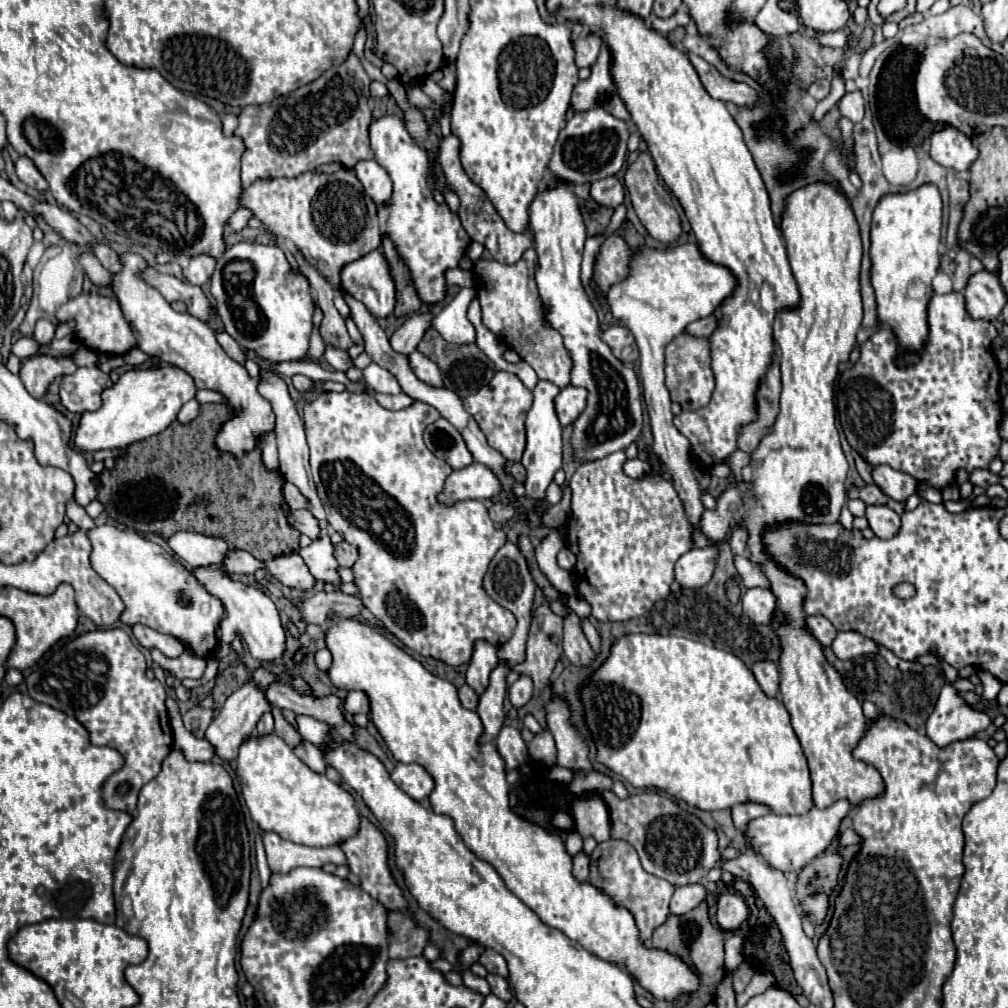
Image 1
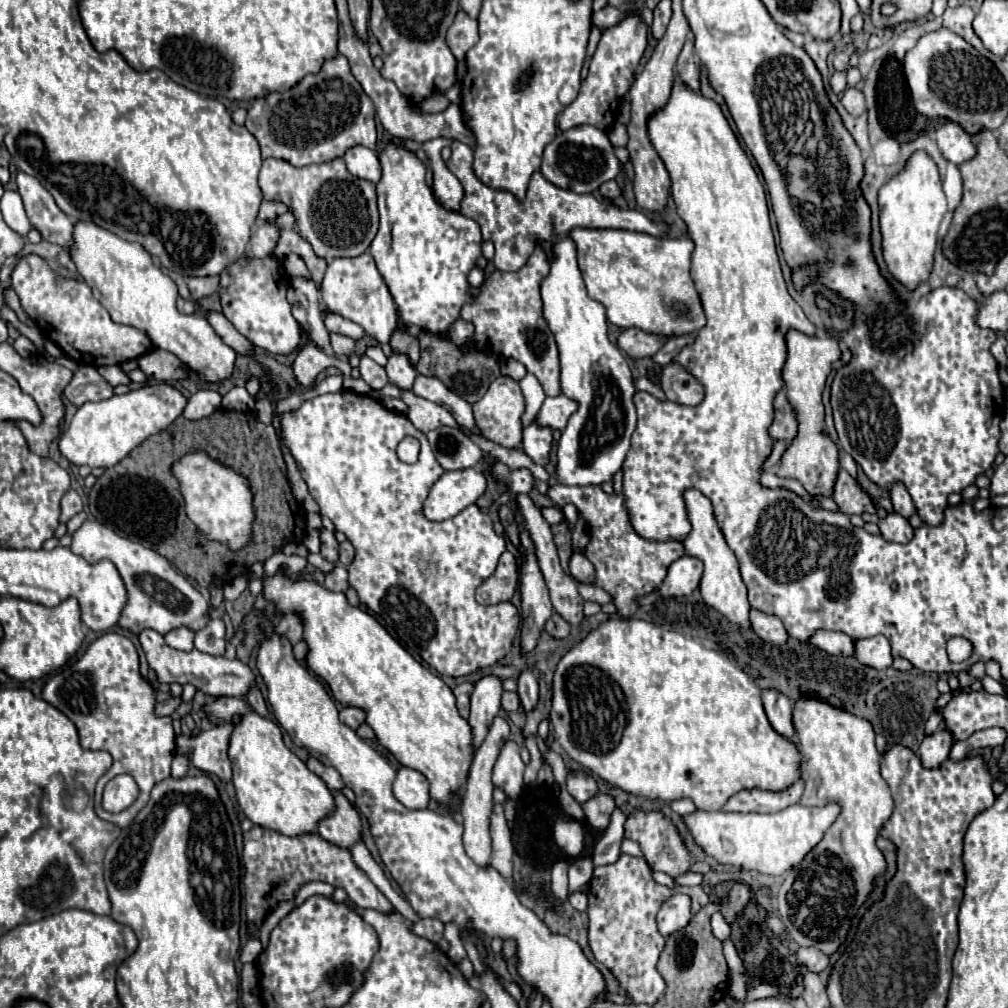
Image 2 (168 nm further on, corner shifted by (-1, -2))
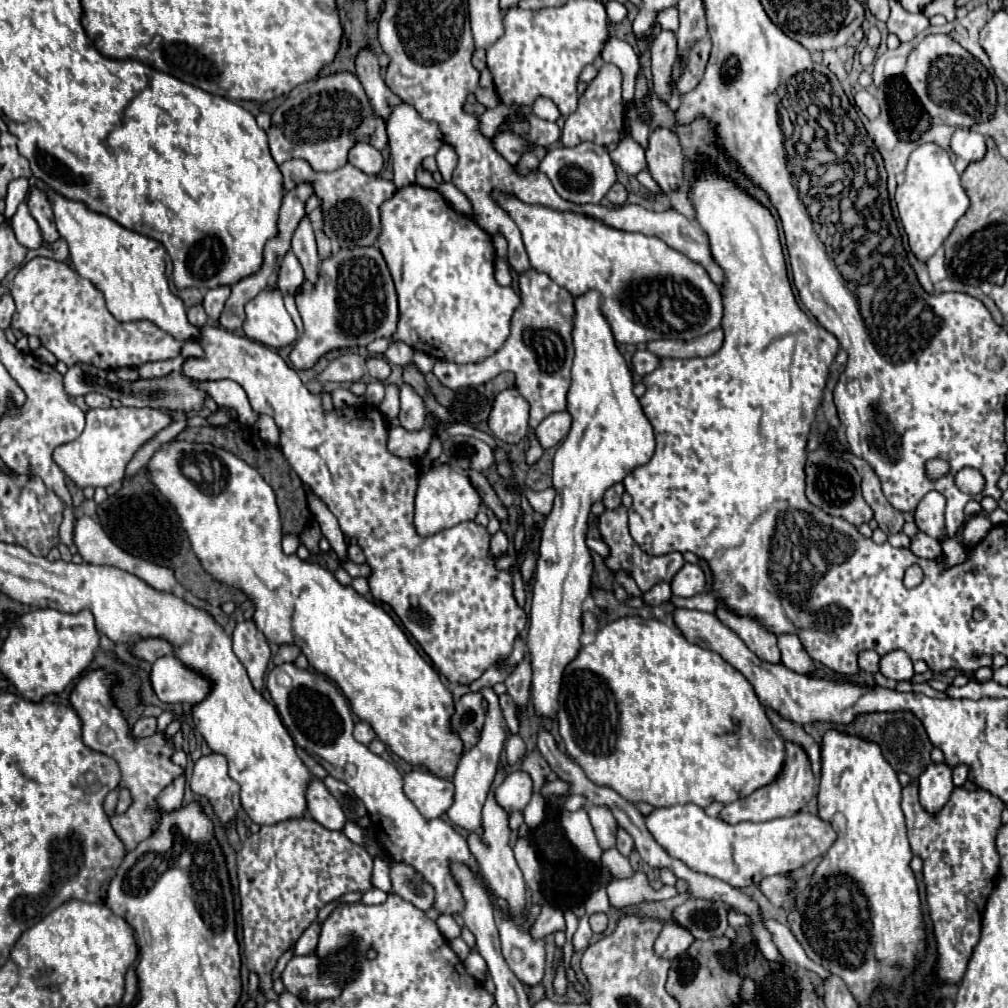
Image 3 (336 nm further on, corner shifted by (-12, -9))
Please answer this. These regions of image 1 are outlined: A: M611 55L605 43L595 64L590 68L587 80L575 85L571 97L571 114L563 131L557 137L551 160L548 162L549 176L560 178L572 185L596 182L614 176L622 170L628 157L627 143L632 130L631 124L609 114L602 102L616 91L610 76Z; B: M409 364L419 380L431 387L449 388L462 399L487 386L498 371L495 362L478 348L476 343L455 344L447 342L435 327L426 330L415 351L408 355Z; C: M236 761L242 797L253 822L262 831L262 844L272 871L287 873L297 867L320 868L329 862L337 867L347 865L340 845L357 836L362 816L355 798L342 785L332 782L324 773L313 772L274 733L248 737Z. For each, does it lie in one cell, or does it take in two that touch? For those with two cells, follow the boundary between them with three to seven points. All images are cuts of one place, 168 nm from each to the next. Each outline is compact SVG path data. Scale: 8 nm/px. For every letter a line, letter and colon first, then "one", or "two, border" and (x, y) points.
A: two, border (600, 103), (589, 109), (571, 112)
B: two, border (416, 350), (420, 351), (436, 365), (443, 386)
C: two, border (262, 831), (275, 831), (285, 839), (311, 847), (339, 846)

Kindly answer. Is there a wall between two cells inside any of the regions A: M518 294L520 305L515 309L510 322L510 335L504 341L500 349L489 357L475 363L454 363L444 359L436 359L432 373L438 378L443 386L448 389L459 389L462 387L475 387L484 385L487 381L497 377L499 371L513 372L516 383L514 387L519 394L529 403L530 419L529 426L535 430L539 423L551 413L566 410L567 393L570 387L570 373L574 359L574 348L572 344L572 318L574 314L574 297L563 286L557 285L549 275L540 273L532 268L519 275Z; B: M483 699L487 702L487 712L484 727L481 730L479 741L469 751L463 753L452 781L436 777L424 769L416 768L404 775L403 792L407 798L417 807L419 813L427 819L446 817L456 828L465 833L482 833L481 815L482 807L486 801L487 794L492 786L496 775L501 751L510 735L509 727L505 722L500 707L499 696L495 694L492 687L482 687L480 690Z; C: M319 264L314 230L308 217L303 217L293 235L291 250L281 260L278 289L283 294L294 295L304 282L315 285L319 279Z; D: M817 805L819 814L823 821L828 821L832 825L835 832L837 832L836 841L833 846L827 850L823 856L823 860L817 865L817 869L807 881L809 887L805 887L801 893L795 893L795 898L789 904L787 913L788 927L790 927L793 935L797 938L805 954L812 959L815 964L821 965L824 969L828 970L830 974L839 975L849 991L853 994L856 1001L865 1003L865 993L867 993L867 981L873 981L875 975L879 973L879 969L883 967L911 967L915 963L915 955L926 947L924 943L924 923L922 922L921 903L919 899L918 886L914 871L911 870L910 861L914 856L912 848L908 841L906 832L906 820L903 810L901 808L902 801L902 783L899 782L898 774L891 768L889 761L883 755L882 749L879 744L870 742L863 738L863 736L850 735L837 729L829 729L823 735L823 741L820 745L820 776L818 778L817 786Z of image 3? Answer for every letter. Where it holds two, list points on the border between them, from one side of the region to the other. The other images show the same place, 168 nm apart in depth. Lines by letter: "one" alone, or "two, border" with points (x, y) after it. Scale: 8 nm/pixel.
A: one
B: two, border (452, 781), (453, 800), (445, 812), (445, 816)
C: two, border (289, 250), (301, 265), (304, 281)
D: one

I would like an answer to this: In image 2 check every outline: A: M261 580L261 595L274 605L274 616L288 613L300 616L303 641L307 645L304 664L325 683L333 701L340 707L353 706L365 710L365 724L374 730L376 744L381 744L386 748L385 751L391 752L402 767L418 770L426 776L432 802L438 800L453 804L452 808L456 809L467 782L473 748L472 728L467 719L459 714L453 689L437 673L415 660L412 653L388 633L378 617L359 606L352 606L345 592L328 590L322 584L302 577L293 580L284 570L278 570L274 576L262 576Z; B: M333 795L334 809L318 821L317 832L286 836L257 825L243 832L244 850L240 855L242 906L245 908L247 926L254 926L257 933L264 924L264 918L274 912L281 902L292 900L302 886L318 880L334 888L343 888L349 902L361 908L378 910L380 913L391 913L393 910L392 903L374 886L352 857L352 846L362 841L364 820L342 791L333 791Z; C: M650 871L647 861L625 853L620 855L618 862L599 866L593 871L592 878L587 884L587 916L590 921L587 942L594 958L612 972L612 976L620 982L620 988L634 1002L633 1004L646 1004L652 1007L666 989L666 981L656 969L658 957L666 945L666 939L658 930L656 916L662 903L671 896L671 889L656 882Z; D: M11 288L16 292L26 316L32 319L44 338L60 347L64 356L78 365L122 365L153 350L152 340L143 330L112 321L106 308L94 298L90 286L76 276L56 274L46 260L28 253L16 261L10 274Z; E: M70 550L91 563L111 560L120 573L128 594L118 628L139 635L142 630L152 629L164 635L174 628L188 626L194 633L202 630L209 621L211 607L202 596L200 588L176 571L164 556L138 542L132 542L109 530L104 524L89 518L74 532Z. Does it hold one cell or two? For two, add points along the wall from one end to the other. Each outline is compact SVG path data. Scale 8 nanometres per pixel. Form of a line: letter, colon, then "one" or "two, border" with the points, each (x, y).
A: one
B: two, border (316, 832), (325, 840), (350, 849)
C: one
D: one
E: one

